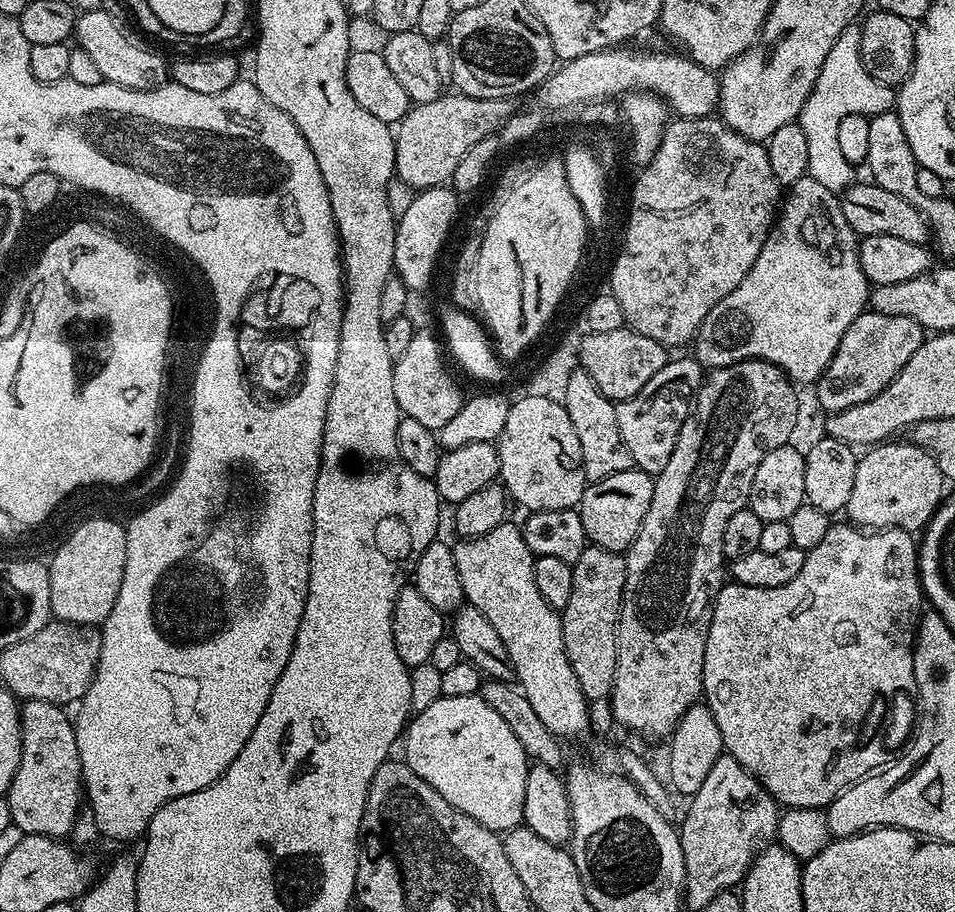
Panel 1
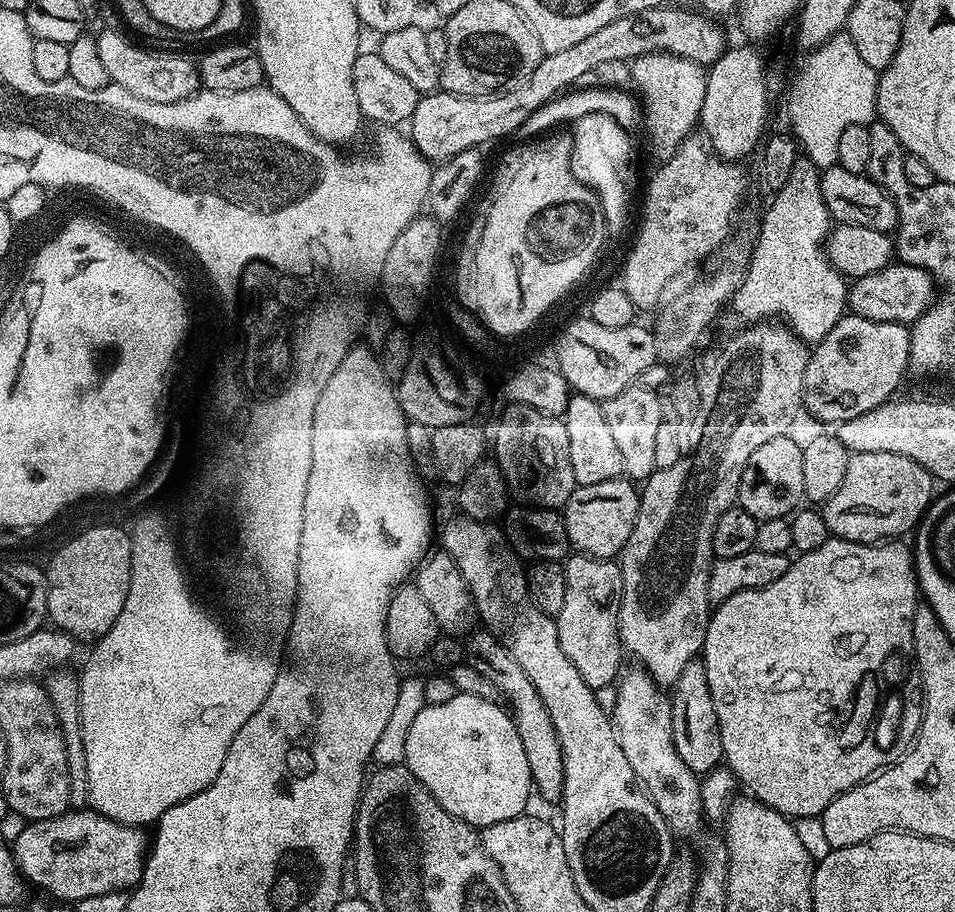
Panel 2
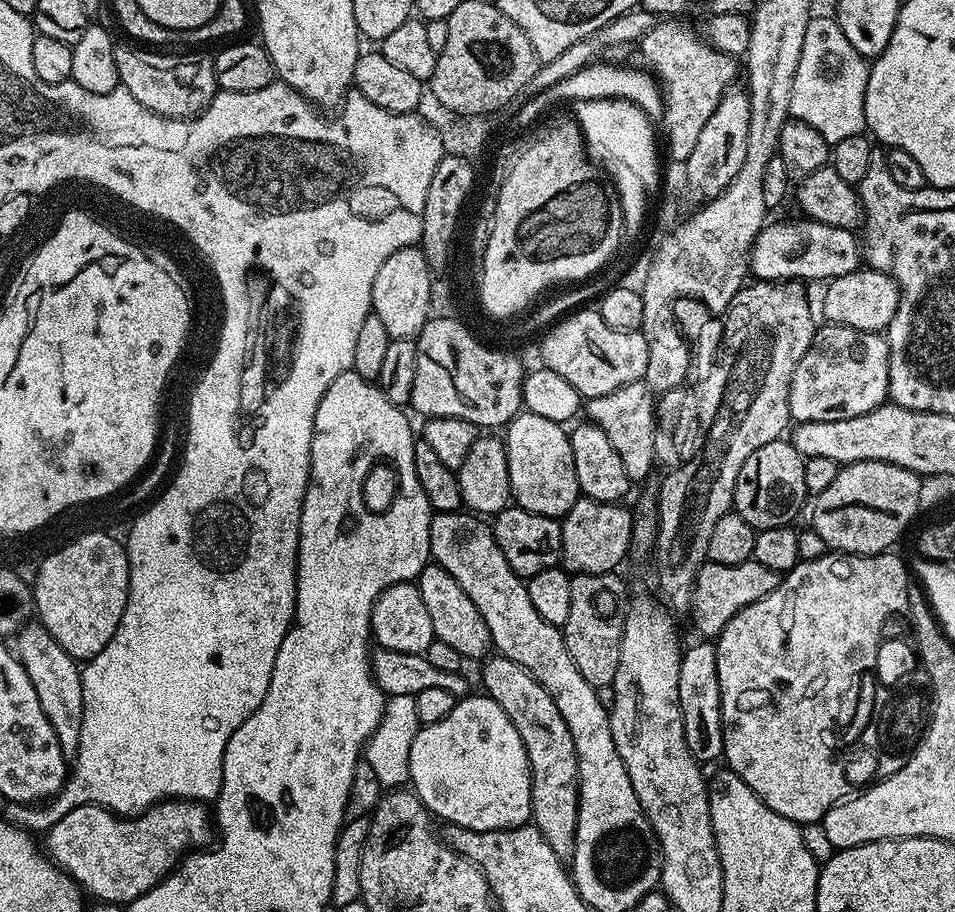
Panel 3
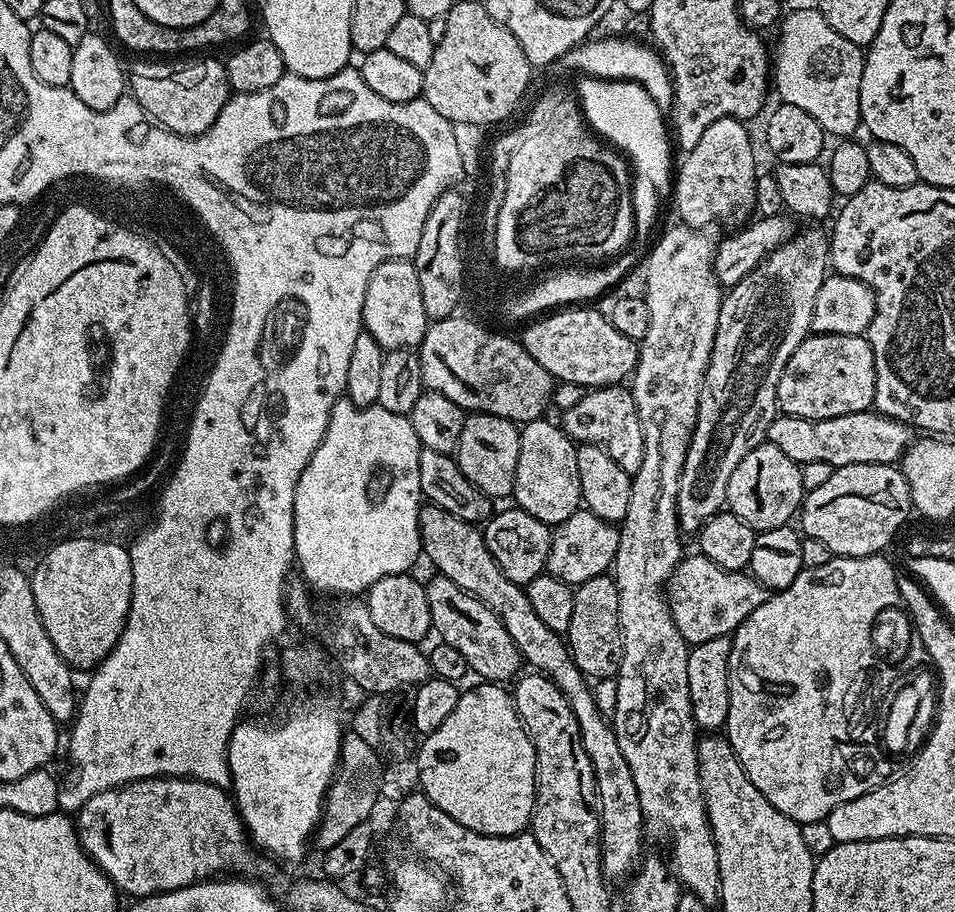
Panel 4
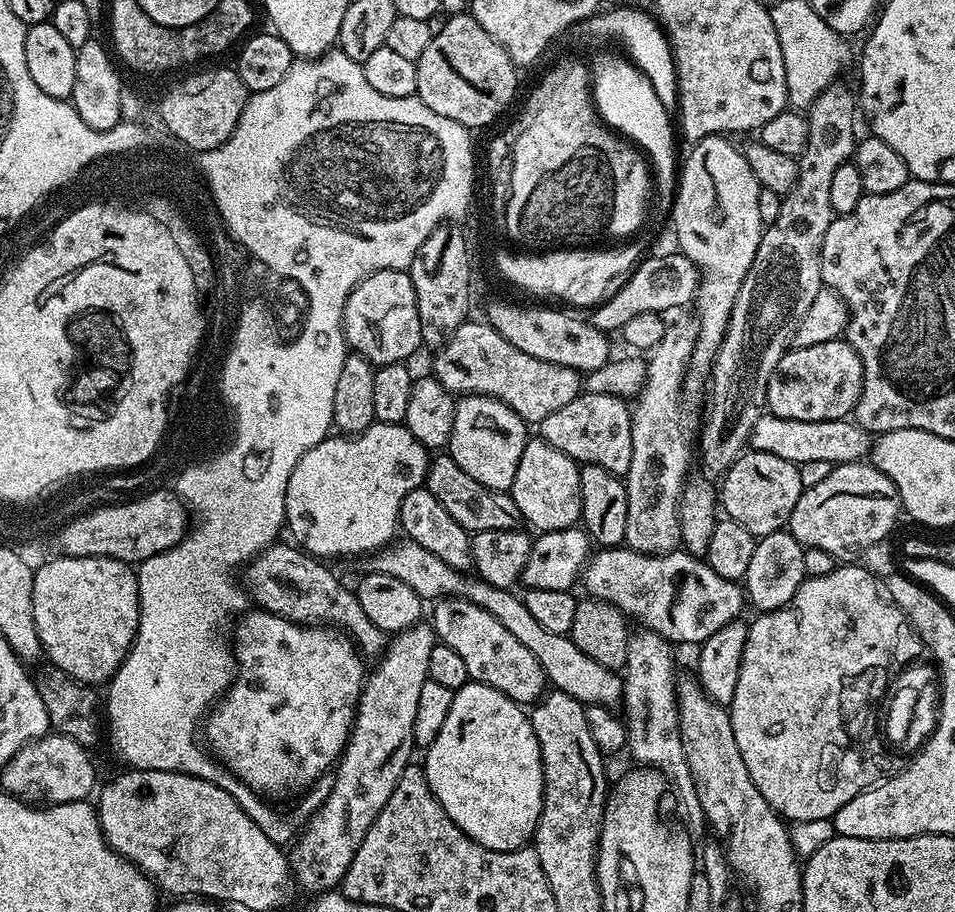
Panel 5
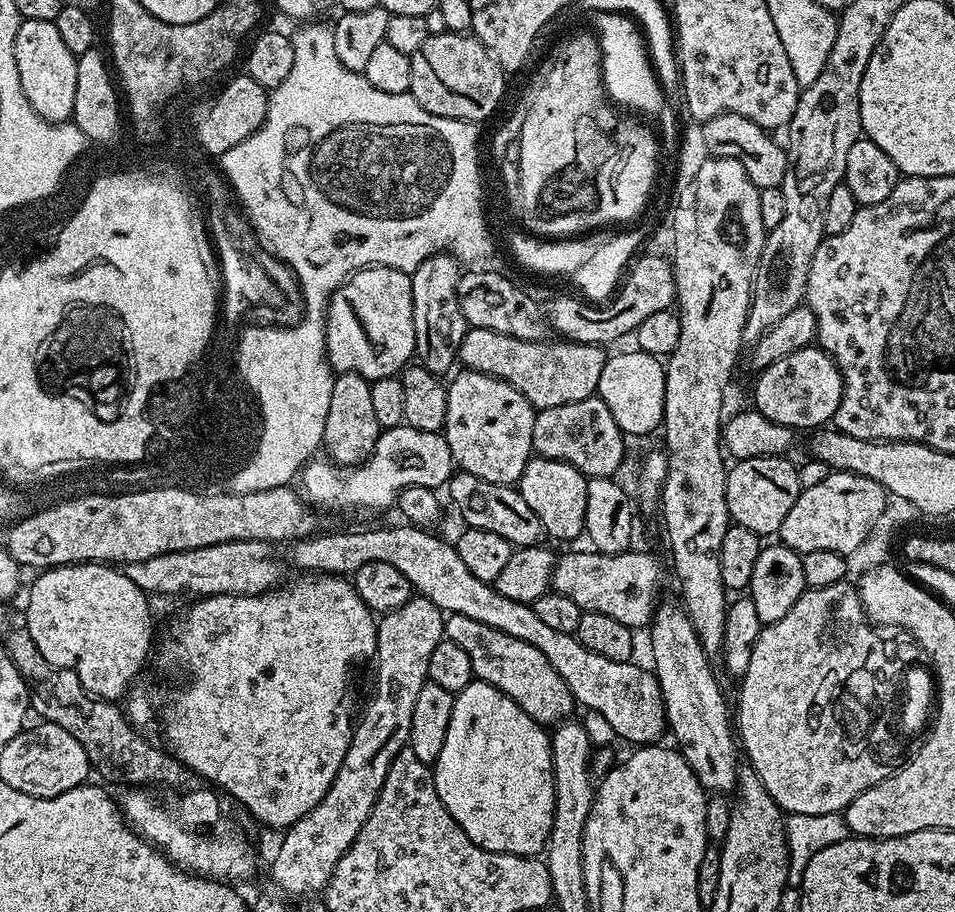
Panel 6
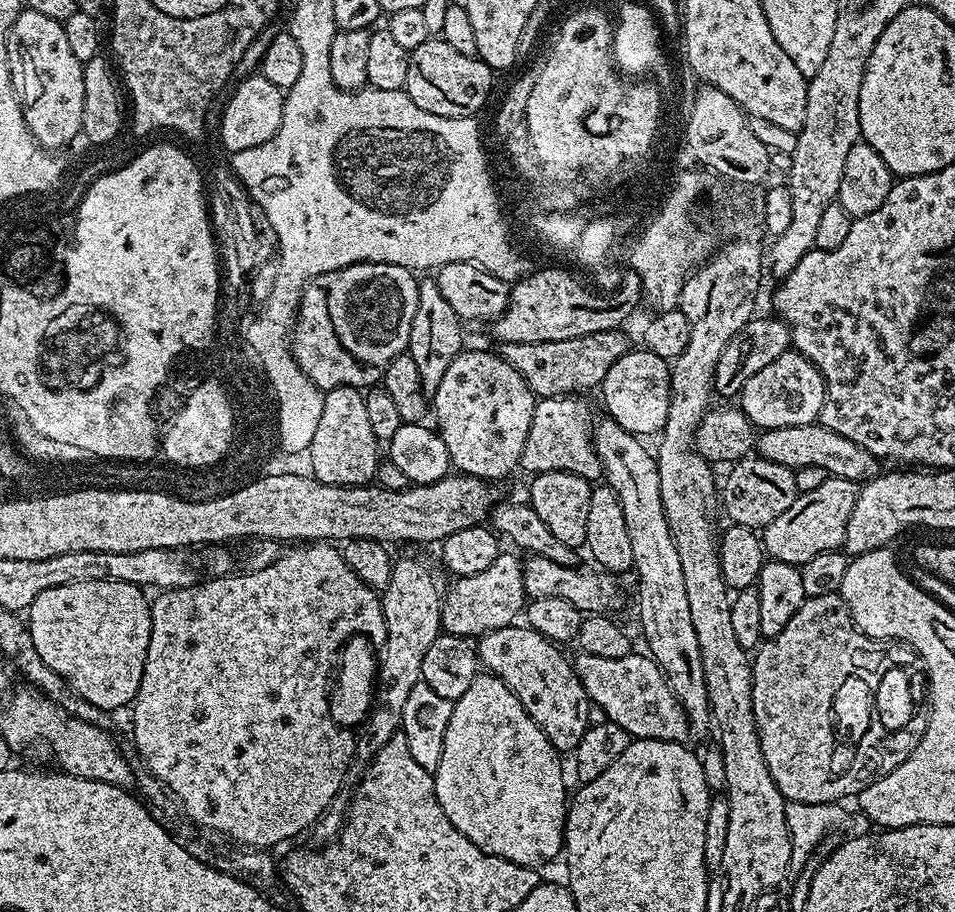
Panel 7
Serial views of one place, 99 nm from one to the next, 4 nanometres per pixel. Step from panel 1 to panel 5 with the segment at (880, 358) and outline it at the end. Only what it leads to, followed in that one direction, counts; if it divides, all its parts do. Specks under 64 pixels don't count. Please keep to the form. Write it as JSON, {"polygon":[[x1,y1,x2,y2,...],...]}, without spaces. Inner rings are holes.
{"polygon":[[841,338,830,342,822,342,818,346,792,348,785,352,784,357,780,359,774,374,770,374,767,411,778,418,790,418,802,422,843,420,855,413,863,381,862,362,855,350,848,345,847,339]]}

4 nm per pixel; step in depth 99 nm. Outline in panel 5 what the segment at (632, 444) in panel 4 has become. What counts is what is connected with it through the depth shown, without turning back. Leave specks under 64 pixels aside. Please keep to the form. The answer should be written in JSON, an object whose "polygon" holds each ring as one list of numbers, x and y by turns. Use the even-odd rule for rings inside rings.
{"polygon":[[581,391,562,410,546,414,538,425,539,439,550,442,554,450,562,450,570,459,583,466,593,464,610,470,610,474,627,477,630,470,630,454,634,451,632,441,632,408,627,399,610,393,588,393]]}

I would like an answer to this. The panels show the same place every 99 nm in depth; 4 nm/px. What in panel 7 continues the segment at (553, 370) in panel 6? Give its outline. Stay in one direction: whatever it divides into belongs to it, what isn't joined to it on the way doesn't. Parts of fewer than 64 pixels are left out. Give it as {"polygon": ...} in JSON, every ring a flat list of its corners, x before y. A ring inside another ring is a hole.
{"polygon":[[611,328,598,334,586,334,582,338,566,338,562,342,510,342,500,344,498,354,530,386,533,396,566,396,582,394,587,388,599,389,610,371,610,366,629,352,630,343,624,330]]}

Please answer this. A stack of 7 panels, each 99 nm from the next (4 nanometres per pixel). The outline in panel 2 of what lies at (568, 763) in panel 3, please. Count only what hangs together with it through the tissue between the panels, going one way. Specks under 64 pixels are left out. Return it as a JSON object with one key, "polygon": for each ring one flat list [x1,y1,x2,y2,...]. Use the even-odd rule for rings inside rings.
{"polygon":[[487,630,473,631,467,637,464,658,470,666,474,666,474,670,481,672,485,678,490,678,501,697,504,695,508,699,506,704,516,723,518,738,522,738,526,762,530,762,533,785,546,799,559,801,564,795,564,754,558,734,554,730,554,722,550,720,550,714,546,710,546,702,542,702,534,682,530,682,526,670,522,670,522,666,514,662,504,643]]}

